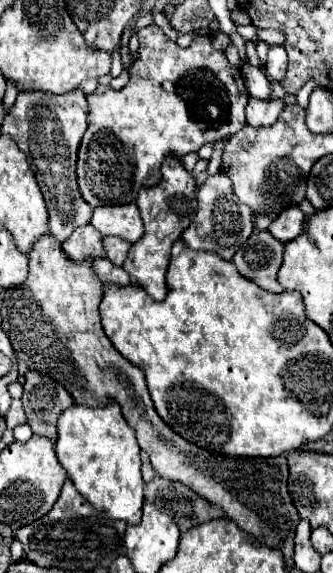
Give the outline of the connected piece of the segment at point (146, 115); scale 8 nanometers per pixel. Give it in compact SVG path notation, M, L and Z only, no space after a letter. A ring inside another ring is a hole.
M146 26L146 28L140 28L138 30L138 38L140 38L140 56L138 60L134 60L132 68L130 68L130 82L120 88L120 90L112 90L110 86L98 86L90 96L88 96L88 128L82 136L82 142L80 142L80 148L78 148L78 166L76 166L76 176L78 176L78 188L84 196L84 200L92 206L92 208L98 208L98 206L116 206L116 204L128 204L128 202L134 202L136 196L138 196L138 190L144 188L144 186L154 186L158 184L160 180L160 164L164 160L164 156L168 154L176 154L176 156L184 156L192 150L200 150L200 146L204 142L216 142L220 138L228 138L232 134L236 134L240 128L246 126L246 116L244 116L244 108L246 108L246 102L248 102L248 90L244 86L244 80L242 80L242 74L238 68L232 68L230 62L226 60L224 52L222 50L214 50L212 48L212 38L210 36L196 36L192 40L190 46L186 48L180 48L174 40L166 38L166 34L156 26Z

